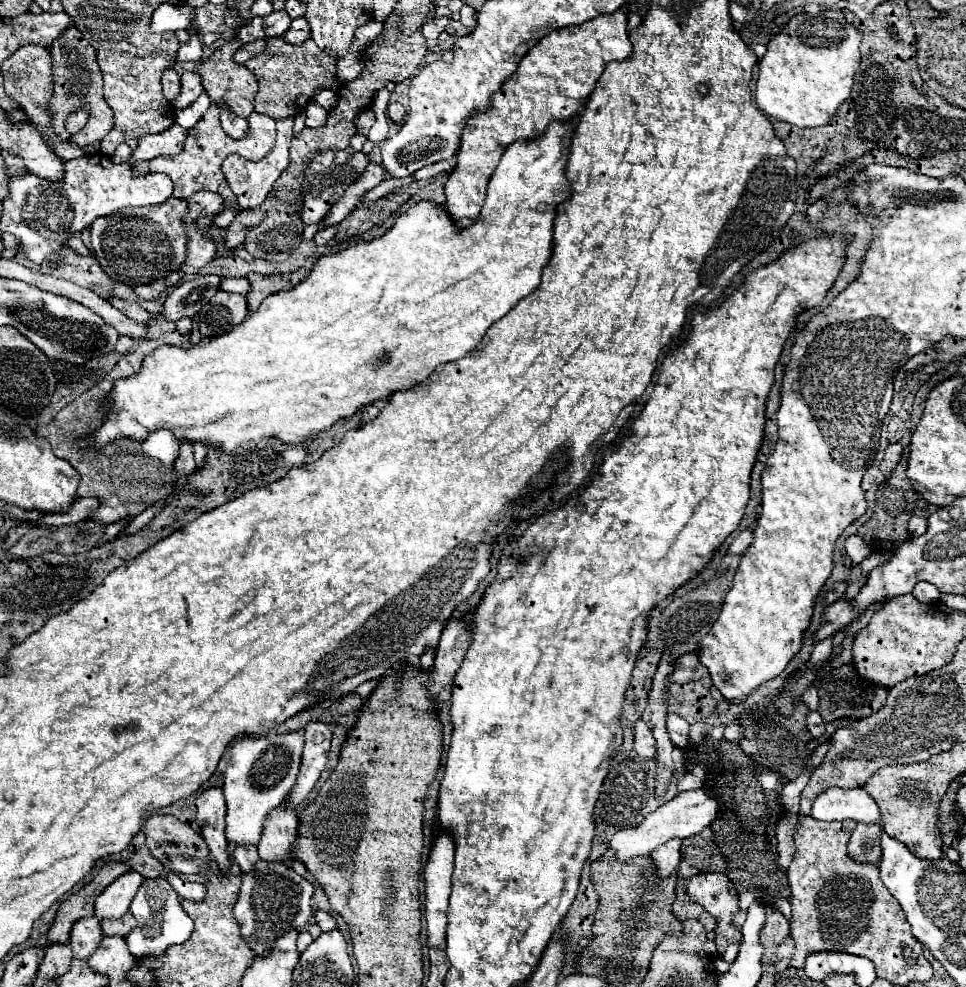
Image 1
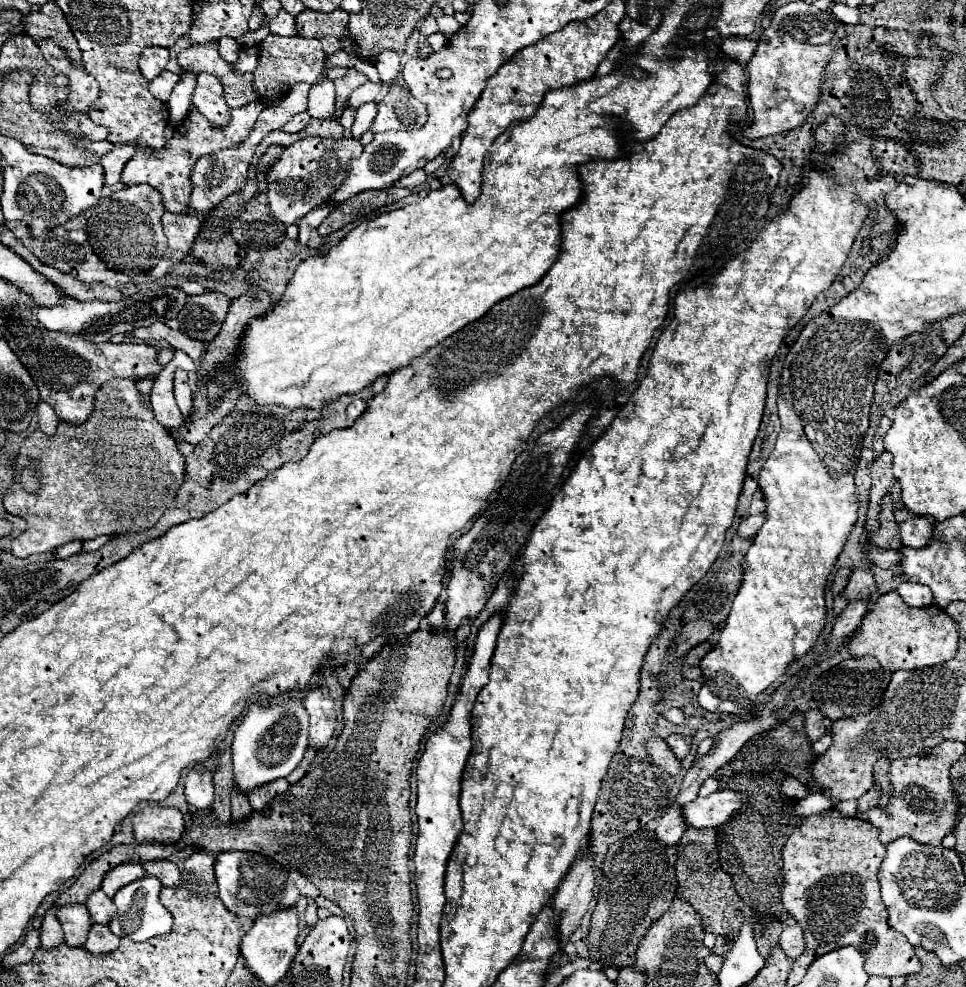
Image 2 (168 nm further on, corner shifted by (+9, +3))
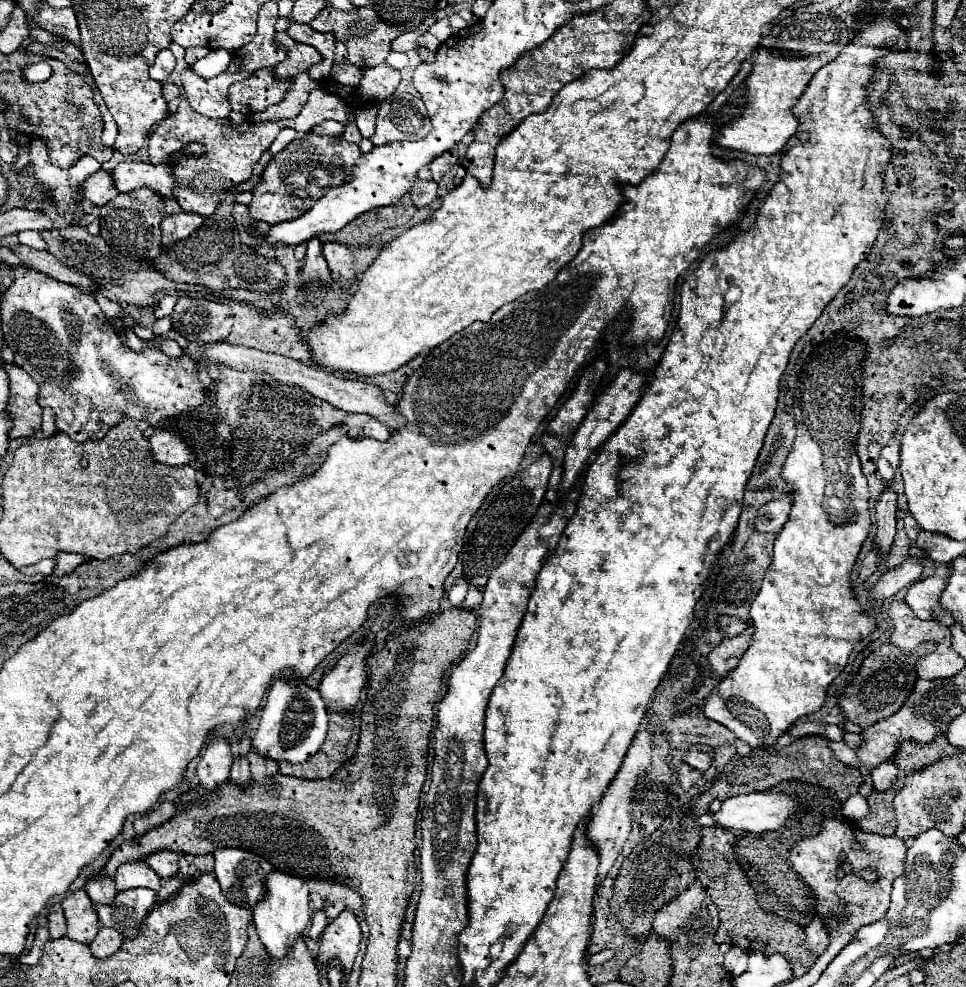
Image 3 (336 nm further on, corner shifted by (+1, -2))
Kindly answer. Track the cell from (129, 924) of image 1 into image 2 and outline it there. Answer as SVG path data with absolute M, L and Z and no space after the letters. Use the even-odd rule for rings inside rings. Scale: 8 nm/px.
M101 889L93 891L93 895L89 895L89 899L87 899L87 909L89 909L89 913L91 913L91 919L93 919L95 923L103 923L103 925L107 925L109 919L117 913L113 901L111 901Z

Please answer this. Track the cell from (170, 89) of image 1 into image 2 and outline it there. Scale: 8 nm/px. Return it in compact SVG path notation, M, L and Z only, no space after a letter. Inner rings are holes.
M145 47L145 51L139 55L139 71L147 81L153 81L171 59L169 49L163 47Z

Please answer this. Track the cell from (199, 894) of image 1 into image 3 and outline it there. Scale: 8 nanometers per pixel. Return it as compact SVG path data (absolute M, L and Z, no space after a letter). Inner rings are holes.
M155 852L153 856L147 856L145 862L161 878L175 878L179 874L179 854L173 854L173 852Z

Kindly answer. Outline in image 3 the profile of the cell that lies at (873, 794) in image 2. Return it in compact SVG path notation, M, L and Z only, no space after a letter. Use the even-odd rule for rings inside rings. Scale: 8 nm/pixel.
M889 760L885 764L881 764L879 768L875 768L871 772L871 778L873 778L873 788L875 792L885 792L893 786L893 782L897 780L897 768L895 764Z

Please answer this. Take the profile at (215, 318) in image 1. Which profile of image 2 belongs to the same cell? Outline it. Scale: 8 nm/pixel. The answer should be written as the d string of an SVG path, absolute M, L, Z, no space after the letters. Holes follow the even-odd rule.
M201 293L201 295L189 295L185 301L185 307L179 311L177 321L179 329L199 341L213 341L217 337L217 331L221 329L221 323L225 321L229 299L221 293Z

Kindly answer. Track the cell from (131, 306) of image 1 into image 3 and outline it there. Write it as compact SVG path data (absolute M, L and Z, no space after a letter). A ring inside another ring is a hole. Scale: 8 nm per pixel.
M25 244L15 246L13 252L15 252L23 262L27 262L31 268L35 268L35 270L39 270L39 272L43 272L43 274L49 274L49 276L55 278L55 280L69 282L71 286L77 286L77 288L81 288L83 292L89 292L89 294L101 290L101 286L95 284L89 276L83 276L81 272L63 266L63 264L61 264L59 260L55 260L49 252L35 250L35 248L29 248L29 246L25 246Z

